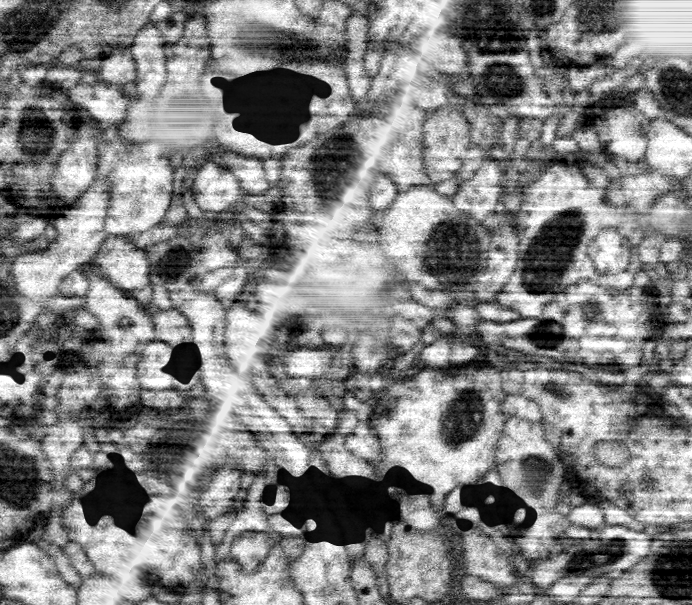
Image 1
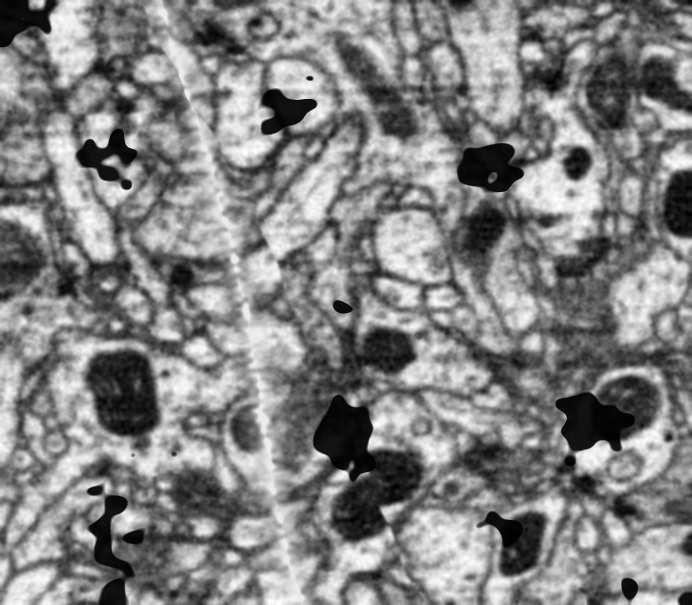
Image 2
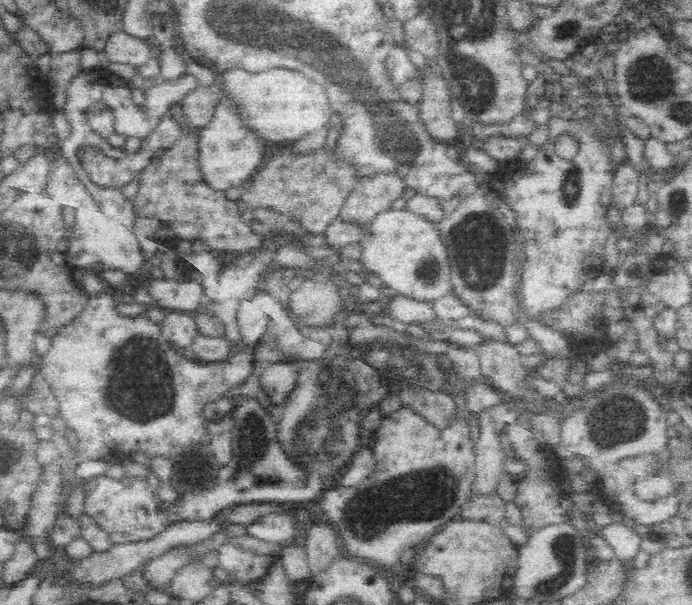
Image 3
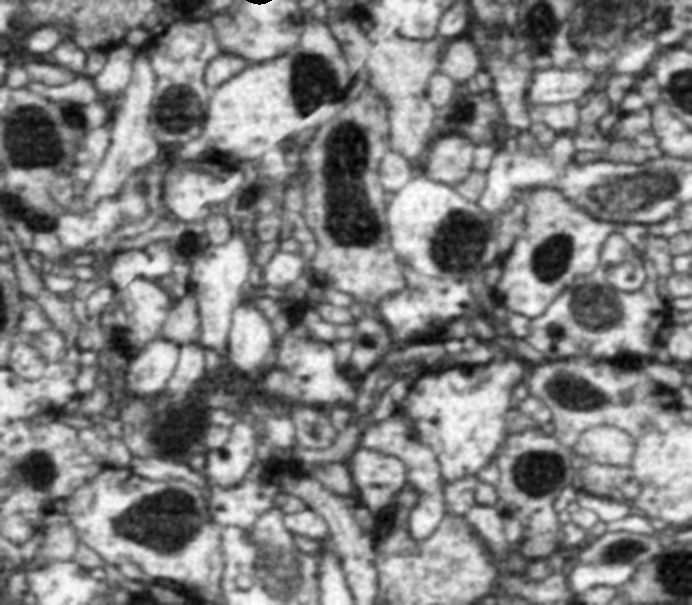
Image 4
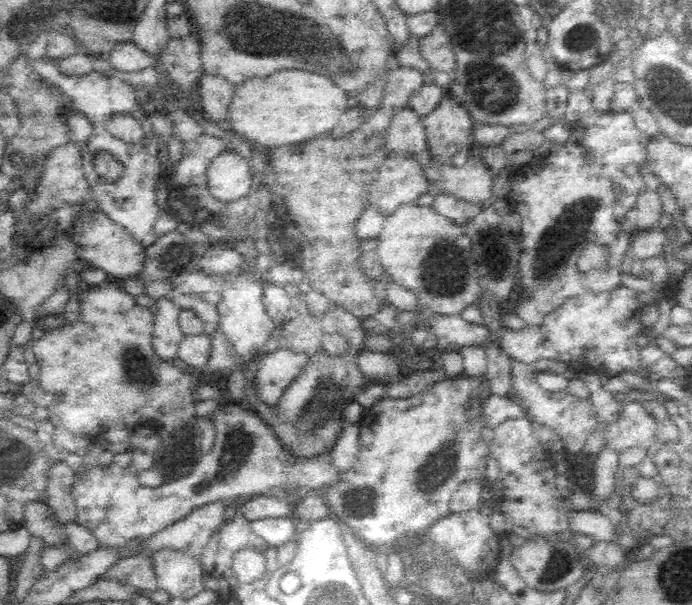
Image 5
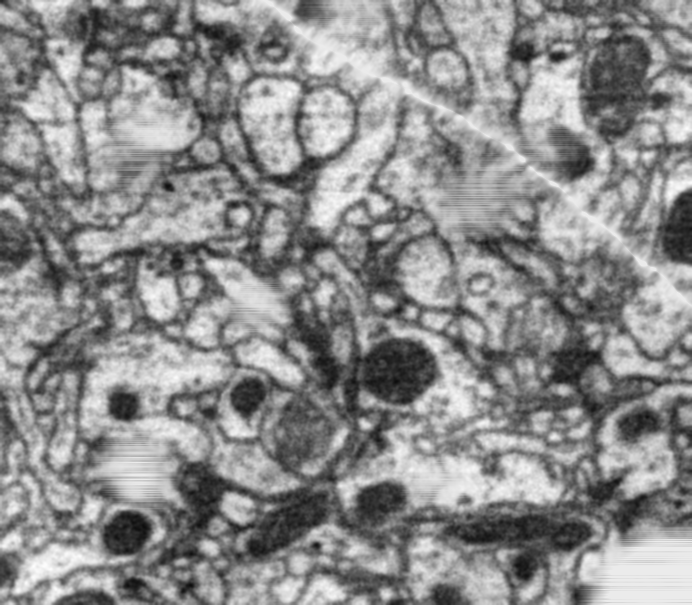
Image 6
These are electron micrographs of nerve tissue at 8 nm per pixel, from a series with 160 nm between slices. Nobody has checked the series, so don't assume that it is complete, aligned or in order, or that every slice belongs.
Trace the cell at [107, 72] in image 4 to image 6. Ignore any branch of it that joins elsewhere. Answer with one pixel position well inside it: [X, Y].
[164, 48]

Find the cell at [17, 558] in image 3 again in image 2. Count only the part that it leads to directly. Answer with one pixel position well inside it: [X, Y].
[44, 545]

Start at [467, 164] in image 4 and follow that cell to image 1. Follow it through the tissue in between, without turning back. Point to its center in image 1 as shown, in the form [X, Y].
[447, 142]

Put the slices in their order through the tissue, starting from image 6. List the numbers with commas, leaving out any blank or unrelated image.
6, 2, 3, 5, 1, 4

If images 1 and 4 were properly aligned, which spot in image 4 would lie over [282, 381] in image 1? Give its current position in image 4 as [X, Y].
[286, 379]

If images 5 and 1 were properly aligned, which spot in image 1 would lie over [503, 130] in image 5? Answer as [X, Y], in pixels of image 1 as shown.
[507, 123]

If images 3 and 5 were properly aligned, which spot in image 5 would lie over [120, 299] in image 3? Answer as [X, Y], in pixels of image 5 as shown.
[107, 294]

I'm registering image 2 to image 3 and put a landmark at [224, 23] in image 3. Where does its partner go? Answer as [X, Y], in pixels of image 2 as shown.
[230, 10]

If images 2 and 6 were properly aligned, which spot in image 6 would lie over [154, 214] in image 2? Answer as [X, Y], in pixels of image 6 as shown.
[152, 200]

